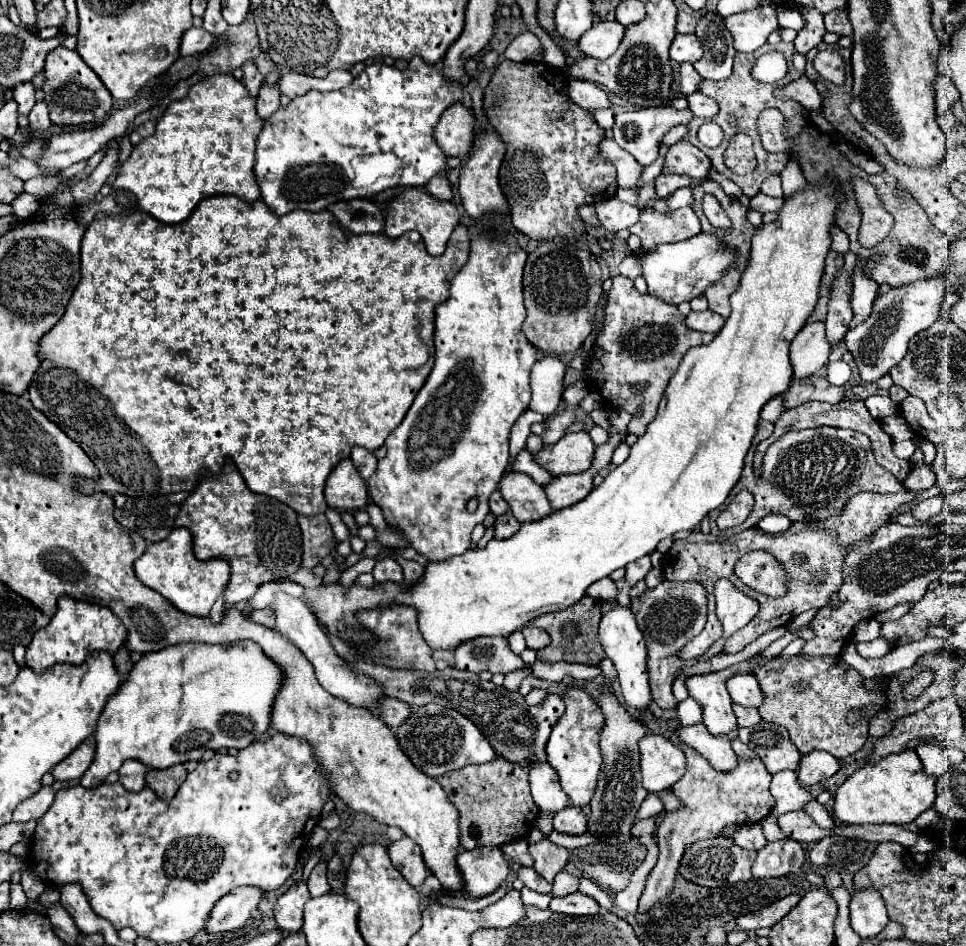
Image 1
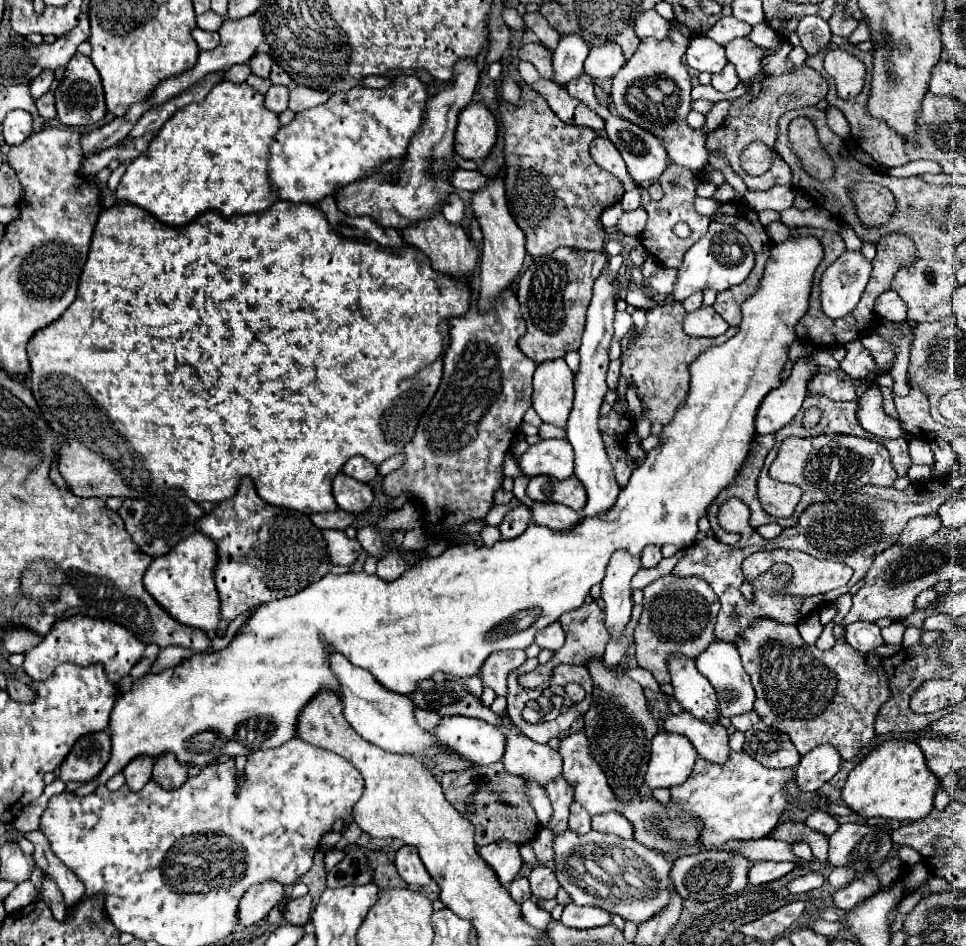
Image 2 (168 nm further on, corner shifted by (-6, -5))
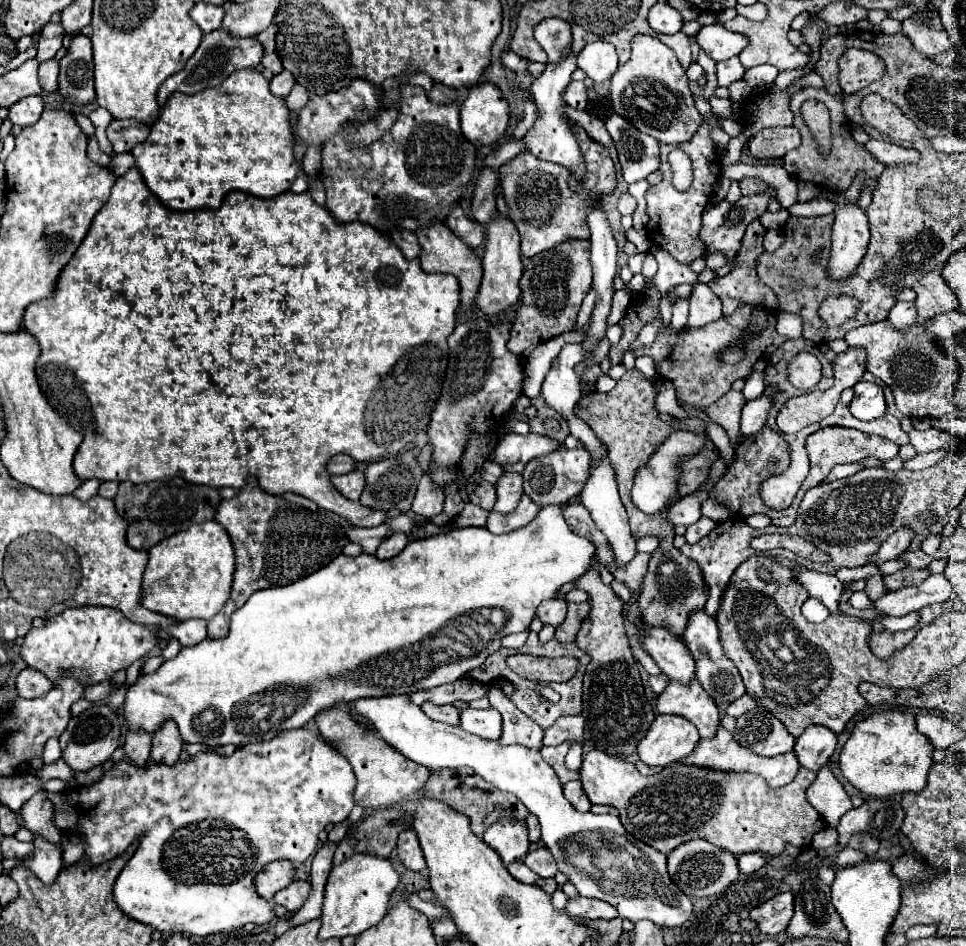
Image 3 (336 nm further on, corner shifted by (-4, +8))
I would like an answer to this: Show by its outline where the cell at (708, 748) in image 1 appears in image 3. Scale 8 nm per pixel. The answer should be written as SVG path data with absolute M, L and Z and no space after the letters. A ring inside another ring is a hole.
M670 680L666 690L658 696L656 706L660 714L678 714L690 720L698 728L700 738L716 736L716 730L720 726L718 708L698 684L698 680L694 680L688 686Z

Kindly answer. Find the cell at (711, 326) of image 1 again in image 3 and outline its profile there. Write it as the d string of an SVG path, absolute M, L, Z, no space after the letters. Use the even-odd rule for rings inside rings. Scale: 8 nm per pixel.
M696 284L690 294L690 316L686 326L706 326L718 318L722 318L720 298L710 290L708 284Z

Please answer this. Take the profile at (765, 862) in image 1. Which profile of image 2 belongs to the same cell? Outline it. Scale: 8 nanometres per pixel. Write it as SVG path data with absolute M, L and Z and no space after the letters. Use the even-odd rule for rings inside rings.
M758 861L752 863L750 871L748 871L748 881L752 885L762 885L774 879L784 877L786 873L790 873L796 865L794 863L774 863L774 861Z

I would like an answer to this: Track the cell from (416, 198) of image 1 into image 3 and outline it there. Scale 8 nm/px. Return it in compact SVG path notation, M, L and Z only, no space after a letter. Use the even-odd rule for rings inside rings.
M434 222L426 228L418 228L416 236L420 240L422 252L420 252L420 266L424 272L444 272L454 274L460 280L460 294L462 294L462 312L472 310L474 296L480 288L482 278L482 262L476 256L476 252L462 242L460 236L456 236L444 222Z

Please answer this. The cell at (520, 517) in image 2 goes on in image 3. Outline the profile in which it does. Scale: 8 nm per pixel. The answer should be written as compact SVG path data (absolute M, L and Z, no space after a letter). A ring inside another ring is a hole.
M504 472L502 480L498 480L496 484L496 504L494 504L494 512L498 514L510 514L516 510L516 506L520 504L520 498L524 494L522 490L522 476L520 474L508 474Z

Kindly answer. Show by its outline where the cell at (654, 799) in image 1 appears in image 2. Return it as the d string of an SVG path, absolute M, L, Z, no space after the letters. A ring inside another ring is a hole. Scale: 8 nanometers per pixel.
M602 813L592 817L592 829L602 833L616 833L624 839L632 839L632 825L618 813Z

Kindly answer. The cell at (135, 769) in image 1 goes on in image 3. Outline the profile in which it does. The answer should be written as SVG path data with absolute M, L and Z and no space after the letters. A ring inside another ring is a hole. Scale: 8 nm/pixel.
M128 732L126 742L124 742L124 752L128 760L136 766L144 766L150 758L150 748L152 748L152 736L148 732Z

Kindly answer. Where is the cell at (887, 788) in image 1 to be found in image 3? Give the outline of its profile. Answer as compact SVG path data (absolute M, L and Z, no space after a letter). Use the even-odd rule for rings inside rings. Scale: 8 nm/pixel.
M886 710L856 724L840 754L842 776L862 794L872 798L894 798L906 792L922 792L932 766L932 744L916 732L914 714Z

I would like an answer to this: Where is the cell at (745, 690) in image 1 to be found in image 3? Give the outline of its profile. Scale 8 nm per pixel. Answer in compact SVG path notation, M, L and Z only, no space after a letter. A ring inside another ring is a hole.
M694 612L690 616L690 624L688 624L684 636L686 636L686 644L692 652L692 656L696 658L696 678L702 684L702 688L710 694L710 698L716 700L716 704L728 706L746 694L738 668L734 668L734 662L730 662L730 658L726 656L726 652L722 648L718 624L712 616L706 616L706 612Z

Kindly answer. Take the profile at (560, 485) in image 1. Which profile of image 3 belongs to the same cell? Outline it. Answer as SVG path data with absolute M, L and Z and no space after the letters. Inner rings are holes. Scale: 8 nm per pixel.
M582 448L574 450L558 450L548 456L540 456L538 460L530 460L524 468L524 492L538 502L540 506L548 504L566 504L570 498L578 496L582 492L582 486L588 480L588 468L590 466L590 456Z

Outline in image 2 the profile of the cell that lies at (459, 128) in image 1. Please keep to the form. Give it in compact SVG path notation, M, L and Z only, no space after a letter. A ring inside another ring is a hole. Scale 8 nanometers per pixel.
M470 103L458 119L456 153L462 159L482 161L492 151L498 137L494 115L484 103Z

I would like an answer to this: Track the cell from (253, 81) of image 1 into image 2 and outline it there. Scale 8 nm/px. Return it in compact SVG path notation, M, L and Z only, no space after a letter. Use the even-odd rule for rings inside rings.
M256 53L250 59L250 69L258 77L268 77L270 75L270 67L272 67L272 59L270 59L268 53Z

